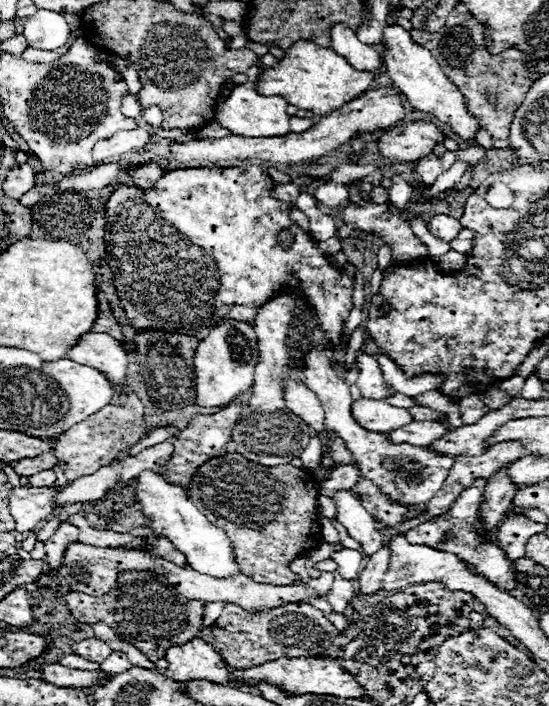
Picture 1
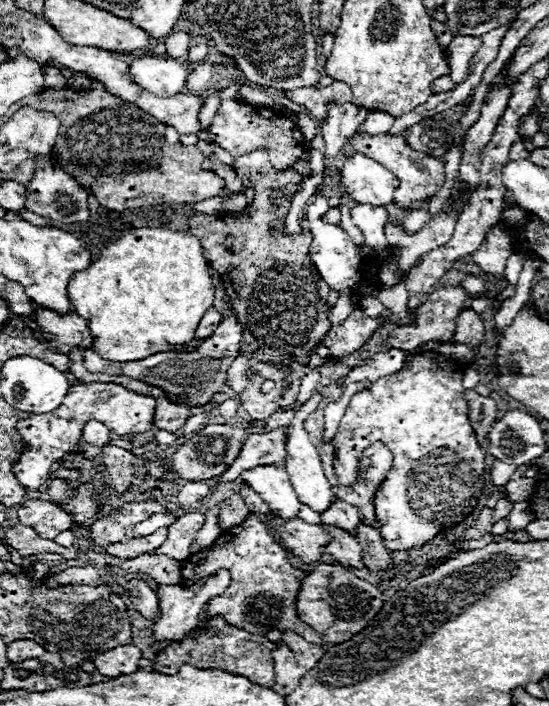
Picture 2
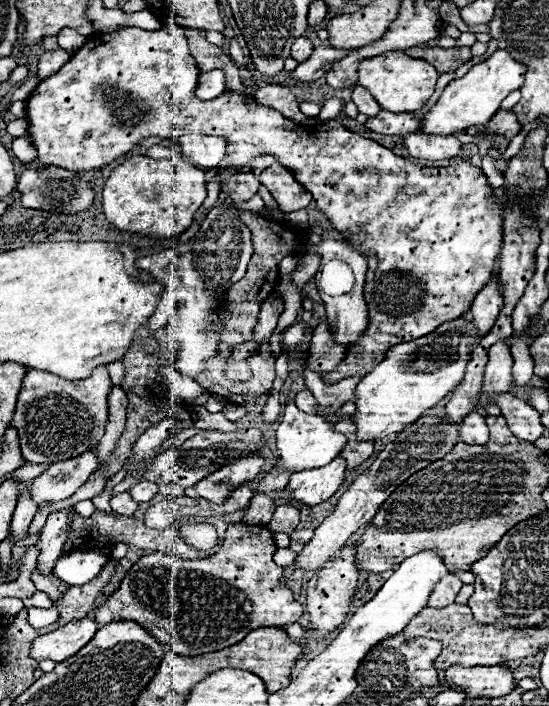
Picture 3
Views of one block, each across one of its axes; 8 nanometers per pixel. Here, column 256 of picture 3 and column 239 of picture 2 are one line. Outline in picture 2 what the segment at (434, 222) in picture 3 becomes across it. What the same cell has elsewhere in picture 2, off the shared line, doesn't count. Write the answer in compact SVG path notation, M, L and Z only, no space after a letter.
M222 100L220 108L208 128L208 134L212 136L210 140L224 148L230 156L244 156L260 148L270 148L270 162L276 170L286 170L296 164L296 160L304 154L304 136L302 132L294 126L292 120L278 116L270 108L254 108L248 104L240 104L234 100Z

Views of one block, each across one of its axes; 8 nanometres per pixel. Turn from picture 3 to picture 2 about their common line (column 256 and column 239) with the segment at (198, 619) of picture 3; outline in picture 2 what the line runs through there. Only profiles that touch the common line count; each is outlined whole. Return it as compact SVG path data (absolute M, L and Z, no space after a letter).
M250 514L240 526L222 530L222 534L212 544L212 548L206 548L202 552L188 556L186 564L182 566L182 580L184 584L192 584L194 580L200 580L216 572L218 568L230 570L232 584L222 596L214 596L212 600L208 600L210 618L218 614L236 628L242 628L254 634L264 634L264 636L272 628L280 632L294 630L306 640L324 646L320 636L308 624L304 624L296 614L296 594L298 594L304 572L290 566L290 560L286 558L284 548L272 540L266 526L256 514Z

